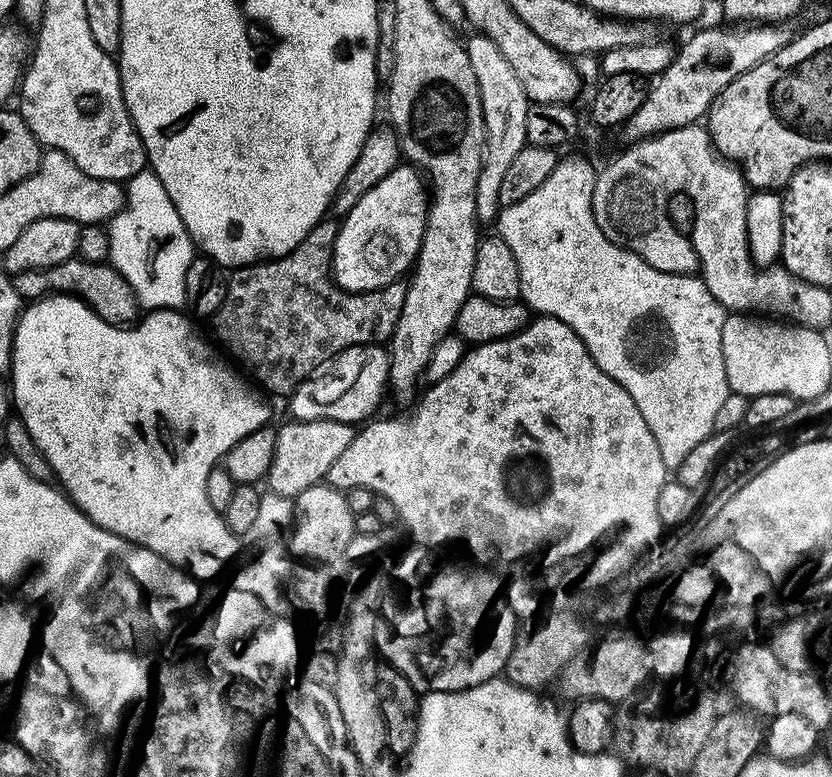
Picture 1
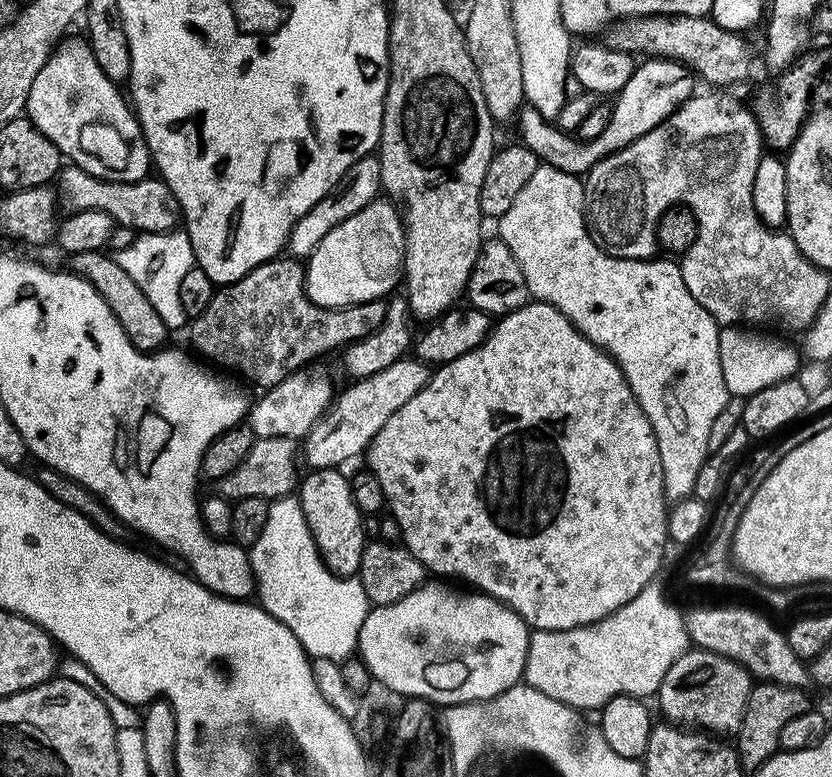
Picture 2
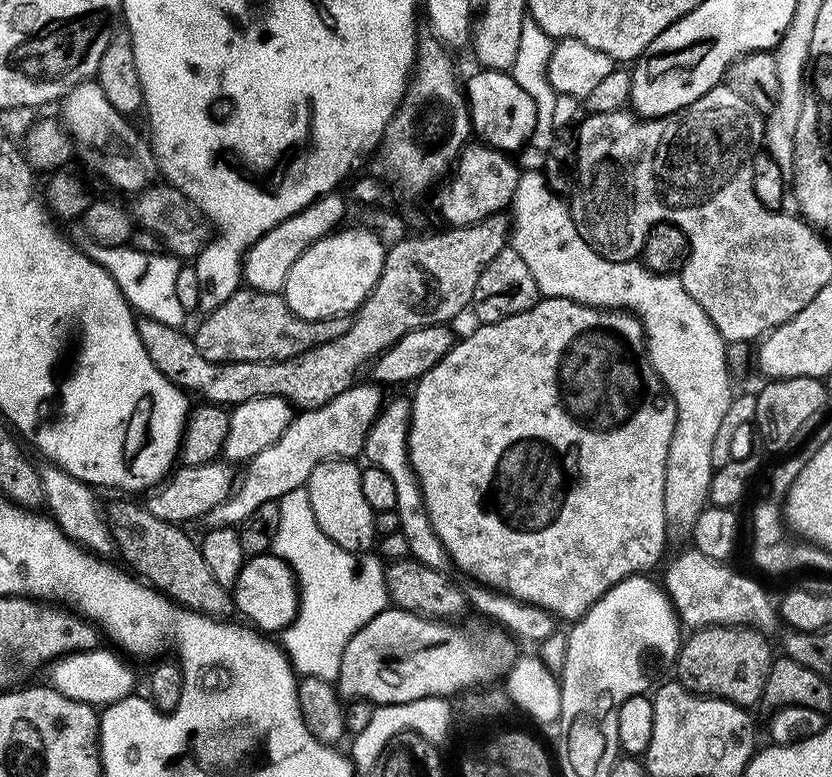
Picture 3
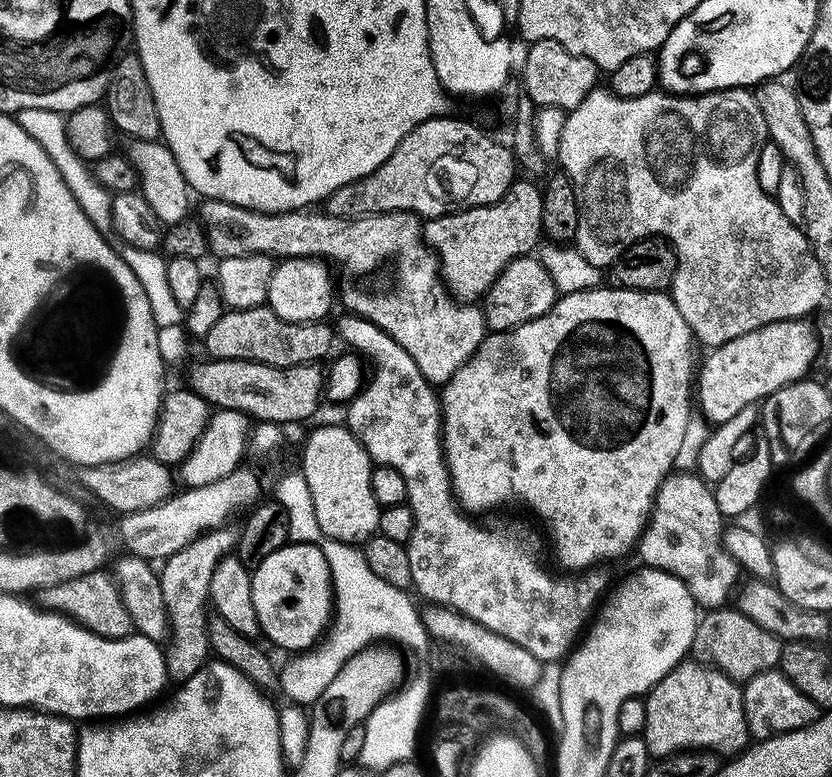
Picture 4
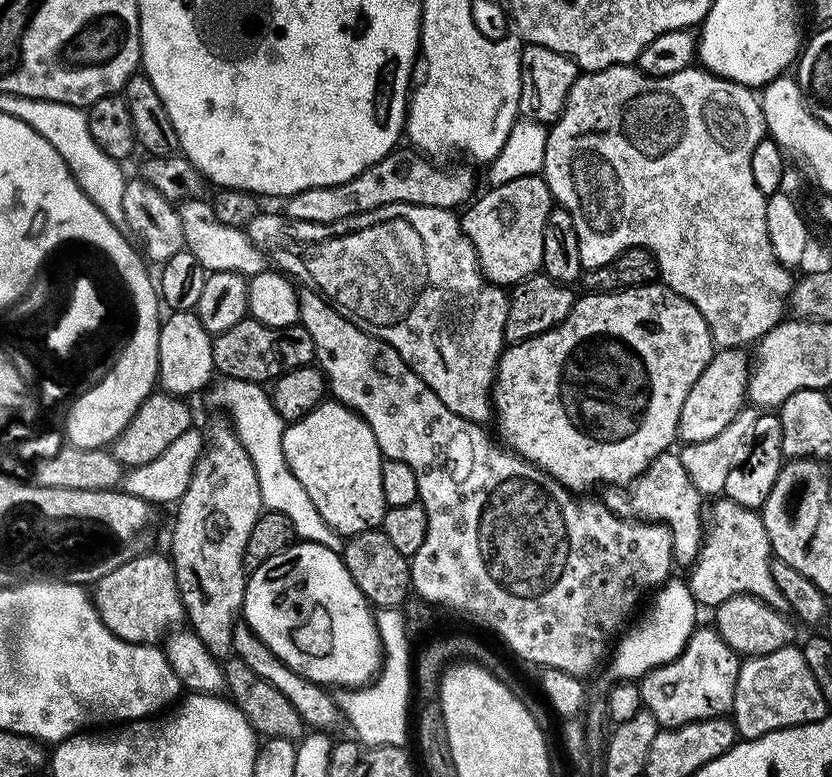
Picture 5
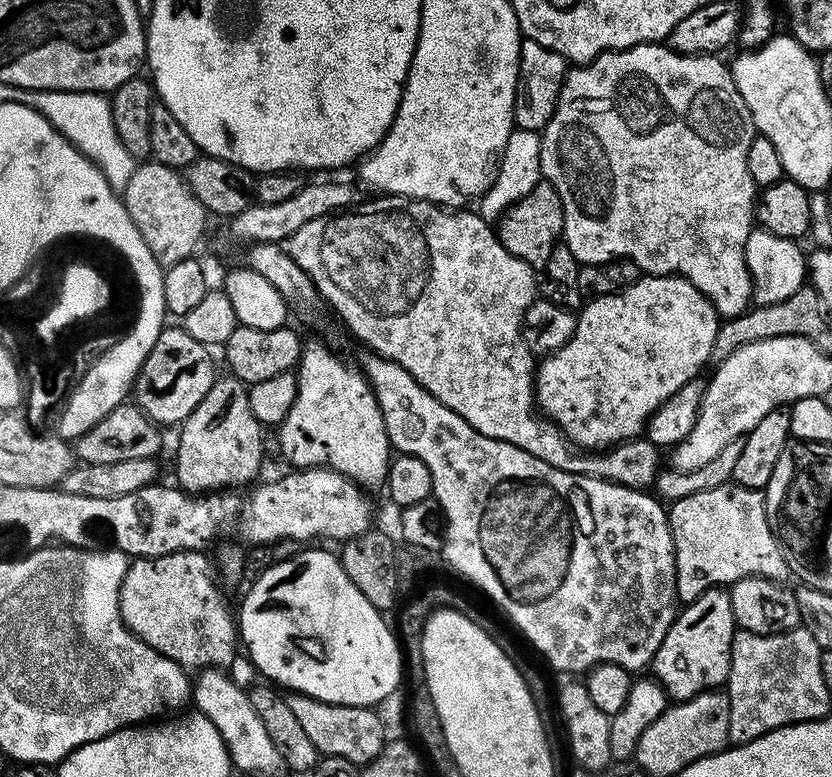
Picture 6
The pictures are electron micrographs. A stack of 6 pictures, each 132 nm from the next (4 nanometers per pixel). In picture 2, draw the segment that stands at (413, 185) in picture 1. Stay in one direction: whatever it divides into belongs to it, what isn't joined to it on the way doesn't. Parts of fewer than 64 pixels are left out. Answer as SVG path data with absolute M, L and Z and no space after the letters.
M378 198L370 202L358 214L346 218L342 226L334 226L322 242L307 257L304 270L304 289L314 302L323 308L348 308L351 304L361 304L387 297L395 284L399 285L402 280L404 267L404 221L400 219L399 211L395 204L387 198Z

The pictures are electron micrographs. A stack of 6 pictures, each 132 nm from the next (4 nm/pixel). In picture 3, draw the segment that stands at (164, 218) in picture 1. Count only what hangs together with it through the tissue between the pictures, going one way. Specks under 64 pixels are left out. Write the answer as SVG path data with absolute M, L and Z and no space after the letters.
M93 243L91 247L87 249L88 256L101 264L110 274L110 278L114 278L114 282L118 282L120 293L140 316L148 316L171 328L180 328L183 325L186 313L174 294L178 270L182 266L177 257L171 254L140 253L129 246L115 248Z

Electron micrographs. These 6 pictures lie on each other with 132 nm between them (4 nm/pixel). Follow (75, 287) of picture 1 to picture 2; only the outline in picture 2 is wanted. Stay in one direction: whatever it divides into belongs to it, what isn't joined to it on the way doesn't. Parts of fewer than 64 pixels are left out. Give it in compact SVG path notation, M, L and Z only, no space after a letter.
M104 250L74 252L71 253L70 260L72 260L71 271L86 282L90 282L90 286L94 286L94 290L98 290L98 294L102 294L106 306L110 306L110 310L118 318L118 326L122 326L126 338L130 338L130 342L139 352L149 354L159 352L169 343L170 330L164 325L162 318L158 318L158 310L154 310L150 298L146 298L146 294L142 294L138 282L134 282L134 278L130 278L130 274L126 274L126 270L122 270L120 261L115 255Z

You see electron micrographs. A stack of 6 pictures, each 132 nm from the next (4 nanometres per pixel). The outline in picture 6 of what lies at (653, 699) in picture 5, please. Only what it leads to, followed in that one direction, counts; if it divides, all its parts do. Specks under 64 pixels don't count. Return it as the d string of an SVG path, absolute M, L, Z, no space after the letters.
M724 586L706 589L702 594L698 594L698 598L694 598L694 602L683 605L677 611L676 620L670 630L666 630L666 638L662 638L662 646L658 646L650 665L651 675L666 690L669 701L689 700L703 692L727 685L732 661L732 643L737 630L734 610L730 607L730 594Z

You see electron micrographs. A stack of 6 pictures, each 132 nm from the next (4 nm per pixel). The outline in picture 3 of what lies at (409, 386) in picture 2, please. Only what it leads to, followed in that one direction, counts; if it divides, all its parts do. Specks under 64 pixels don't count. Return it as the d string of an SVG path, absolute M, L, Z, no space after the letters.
M357 382L351 388L342 390L338 398L330 398L326 406L309 408L293 415L290 426L286 426L282 438L278 438L274 446L266 446L266 450L262 450L262 454L258 454L253 460L247 461L245 468L248 469L242 472L232 495L208 513L207 523L212 526L239 526L246 518L250 518L250 514L254 514L254 510L258 510L258 506L262 506L262 502L278 502L283 496L290 494L290 490L305 487L310 478L310 470L314 470L314 466L318 466L322 461L356 460L364 451L364 435L368 433L376 420L376 415L386 403L386 396L380 393L383 391L375 383L367 383Z

